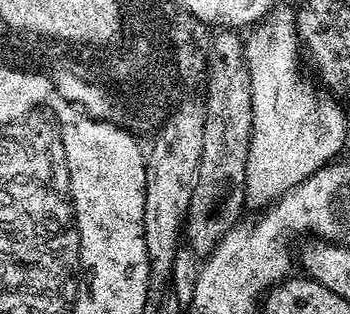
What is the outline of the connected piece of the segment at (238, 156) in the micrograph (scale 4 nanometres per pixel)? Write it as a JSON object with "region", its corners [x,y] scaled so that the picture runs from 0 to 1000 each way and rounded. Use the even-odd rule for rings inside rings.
{"region":[[[657,92],[620,102],[594,188],[571,532],[526,707],[531,774],[571,825],[591,825],[611,806],[640,748],[671,726],[689,672],[703,659],[700,551],[720,411],[717,258],[694,127],[669,105],[677,102]]]}

